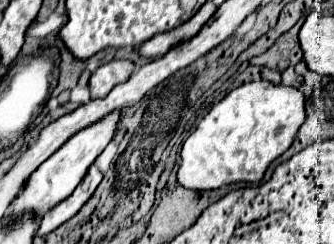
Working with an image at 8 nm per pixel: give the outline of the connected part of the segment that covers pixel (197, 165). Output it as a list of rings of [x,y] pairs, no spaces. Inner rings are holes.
[[[259,80],[231,90],[183,142],[179,184],[191,190],[213,190],[235,182],[259,182],[267,166],[291,146],[305,118],[307,106],[299,88]]]

